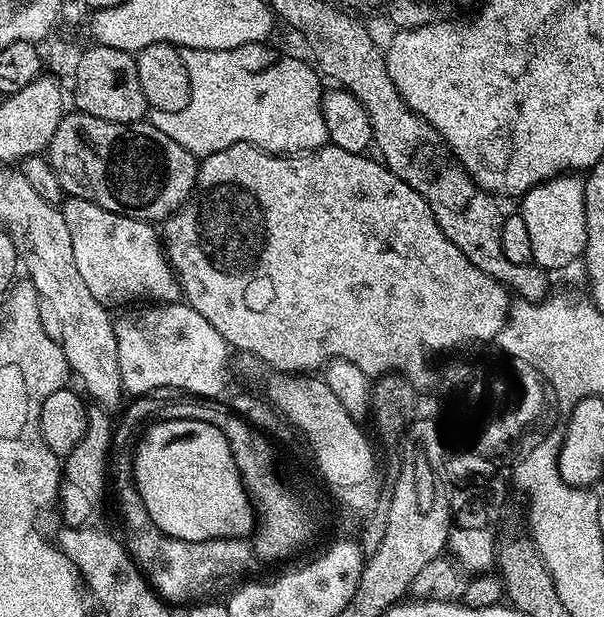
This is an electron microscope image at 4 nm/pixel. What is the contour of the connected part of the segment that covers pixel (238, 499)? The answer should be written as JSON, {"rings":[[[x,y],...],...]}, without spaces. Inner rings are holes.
{"rings":[[[163,418],[152,421],[157,423],[149,425],[148,432],[136,443],[136,452],[130,455],[132,480],[136,483],[148,519],[154,521],[162,533],[182,541],[203,543],[205,539],[235,540],[240,537],[236,535],[251,536],[254,530],[253,507],[222,430],[197,419]]]}

